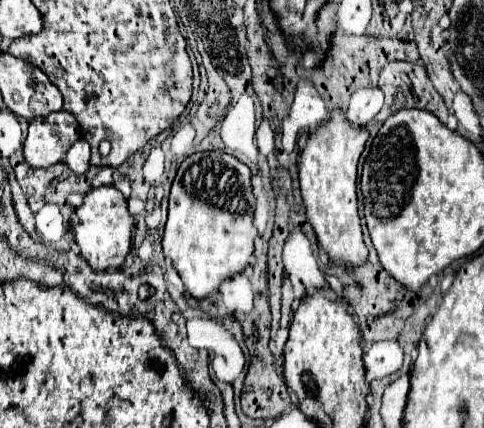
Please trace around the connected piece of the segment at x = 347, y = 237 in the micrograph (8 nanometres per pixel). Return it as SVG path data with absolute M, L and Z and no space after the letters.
M334 110L332 118L320 124L316 132L308 138L300 154L300 190L306 218L312 224L316 240L328 254L330 262L342 264L346 270L362 266L368 260L368 248L362 240L356 196L356 166L366 140L368 130L352 128L344 114L340 110Z

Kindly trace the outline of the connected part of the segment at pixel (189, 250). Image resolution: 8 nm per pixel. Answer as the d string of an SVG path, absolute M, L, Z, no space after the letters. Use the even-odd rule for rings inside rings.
M196 152L176 172L162 250L194 298L208 296L222 280L242 272L250 264L254 238L258 236L252 224L256 200L250 178L250 168L224 152Z

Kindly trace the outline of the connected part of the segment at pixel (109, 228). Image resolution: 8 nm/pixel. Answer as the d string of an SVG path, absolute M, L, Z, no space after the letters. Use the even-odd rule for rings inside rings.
M114 186L94 188L84 196L84 204L76 210L78 224L74 226L76 244L80 246L82 256L94 270L116 270L126 260L132 248L132 230L134 218L126 208L126 198Z

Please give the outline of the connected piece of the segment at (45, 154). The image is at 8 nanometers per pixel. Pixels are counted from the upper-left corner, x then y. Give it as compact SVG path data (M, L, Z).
M60 110L46 118L34 118L24 140L24 158L32 168L48 168L64 162L68 148L80 138L74 114Z

